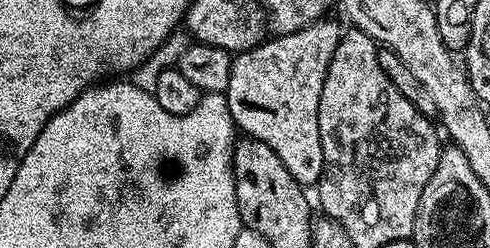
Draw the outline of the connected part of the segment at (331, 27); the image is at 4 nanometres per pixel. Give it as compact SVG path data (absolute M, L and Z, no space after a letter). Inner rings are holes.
M332 20L315 21L310 23L310 27L273 36L273 41L265 39L253 49L235 54L226 90L230 115L237 130L244 137L253 137L266 143L266 147L270 147L270 151L282 159L286 171L290 171L298 184L305 187L315 186L324 173L322 135L318 135L318 99L322 95L322 83L326 83L330 59L334 59L334 47L338 47L342 36L339 23Z

